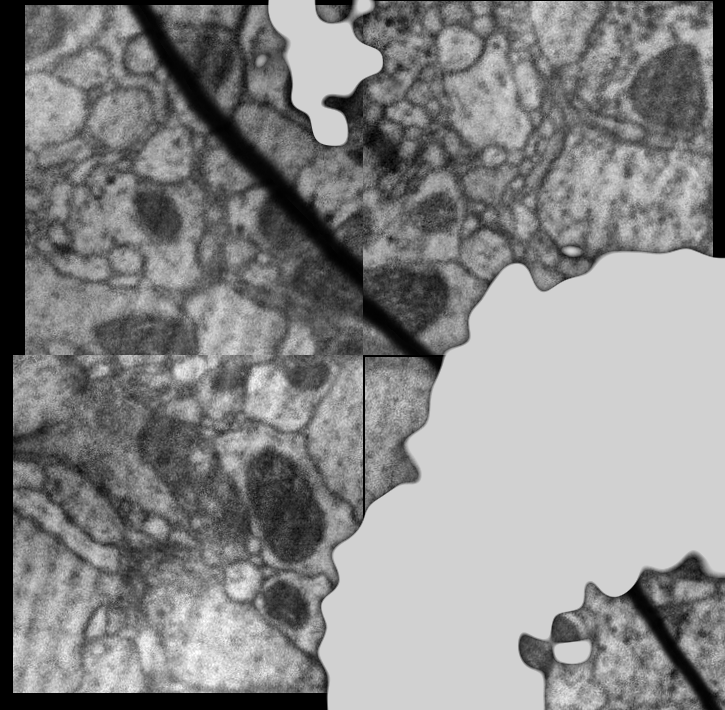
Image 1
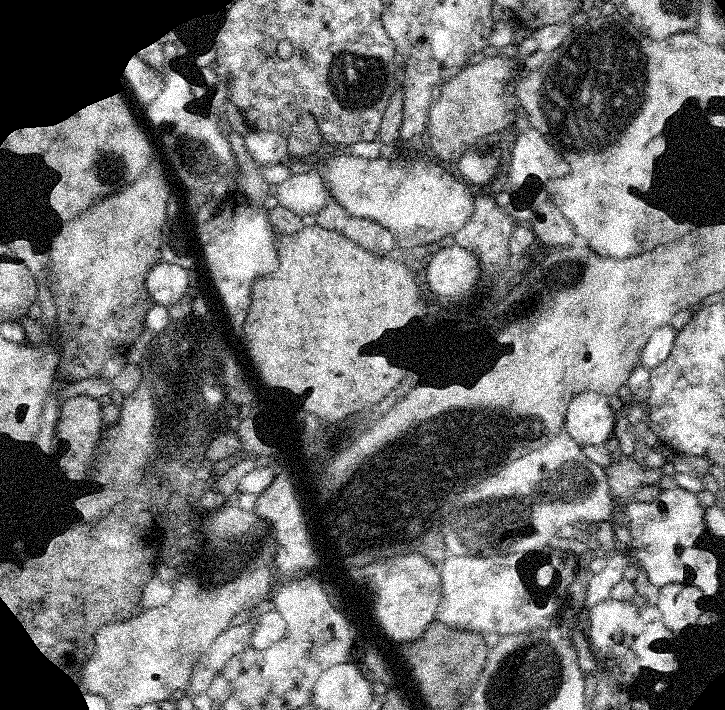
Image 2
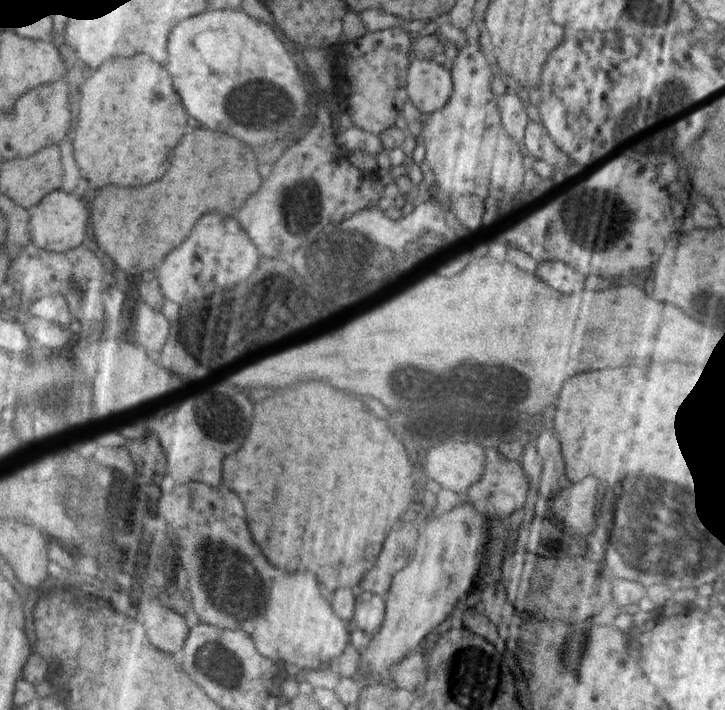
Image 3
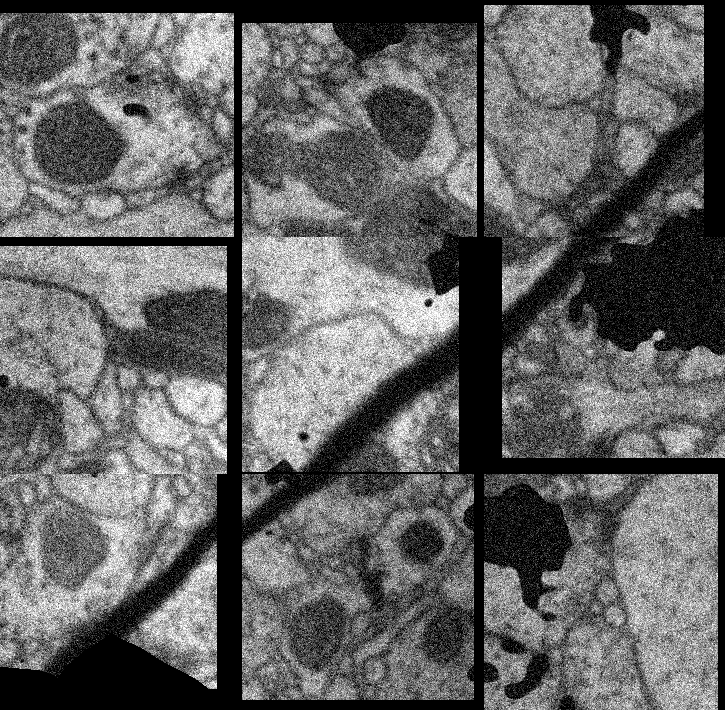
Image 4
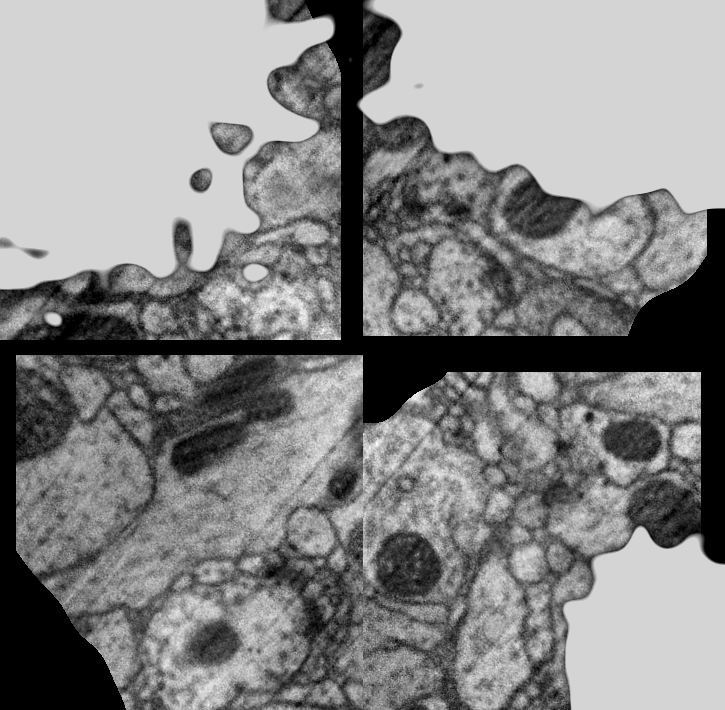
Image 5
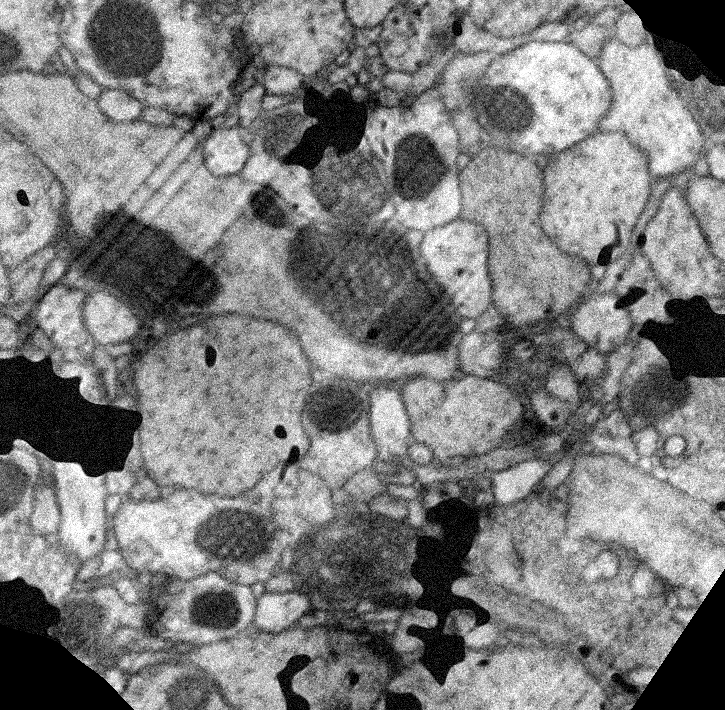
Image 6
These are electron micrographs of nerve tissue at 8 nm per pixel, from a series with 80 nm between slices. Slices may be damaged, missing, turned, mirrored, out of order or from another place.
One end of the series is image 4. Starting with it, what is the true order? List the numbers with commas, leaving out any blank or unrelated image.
4, 6, 3, 5, 2, 1

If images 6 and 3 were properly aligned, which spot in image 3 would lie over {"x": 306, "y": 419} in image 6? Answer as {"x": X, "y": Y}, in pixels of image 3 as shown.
{"x": 240, "y": 442}

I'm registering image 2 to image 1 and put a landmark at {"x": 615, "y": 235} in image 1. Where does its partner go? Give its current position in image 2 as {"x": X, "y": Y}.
{"x": 701, "y": 358}

